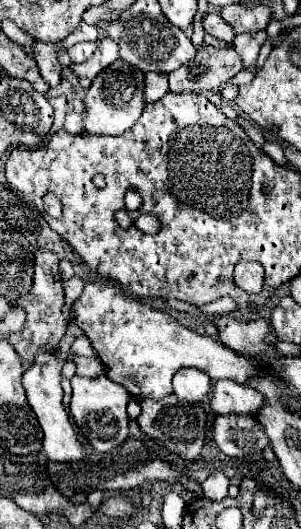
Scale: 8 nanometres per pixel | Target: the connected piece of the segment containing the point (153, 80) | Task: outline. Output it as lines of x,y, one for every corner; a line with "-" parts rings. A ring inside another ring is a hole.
151,72
145,76
145,102
153,104
163,98
163,94
169,90
167,86
167,74
163,72

